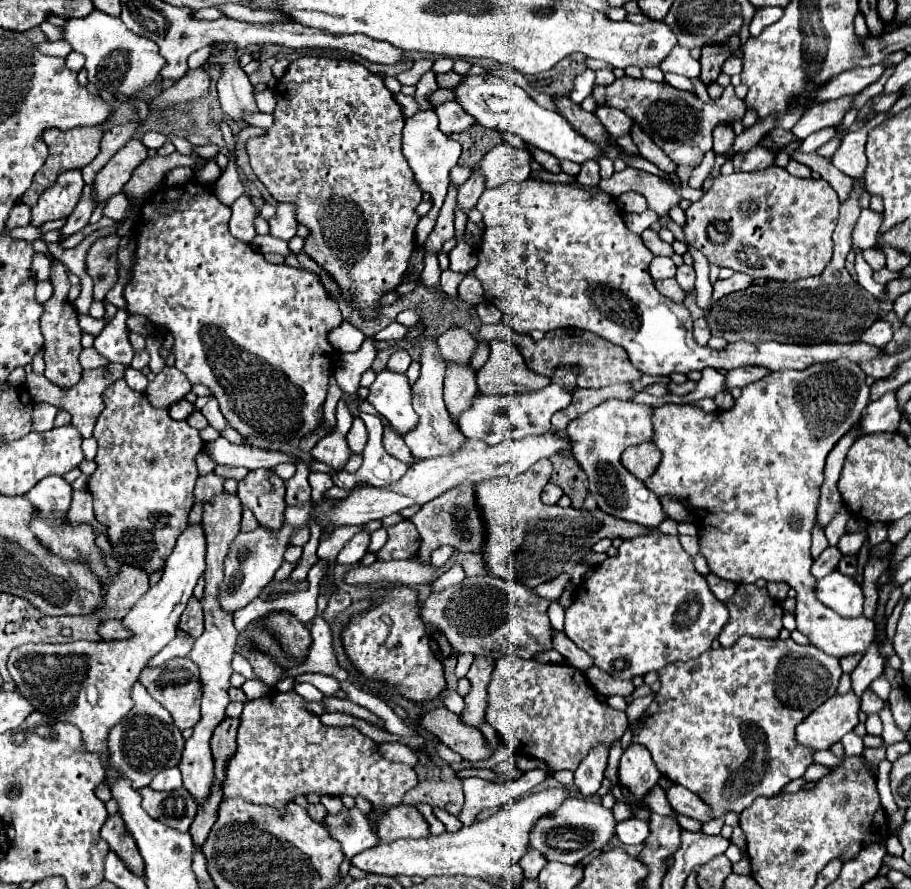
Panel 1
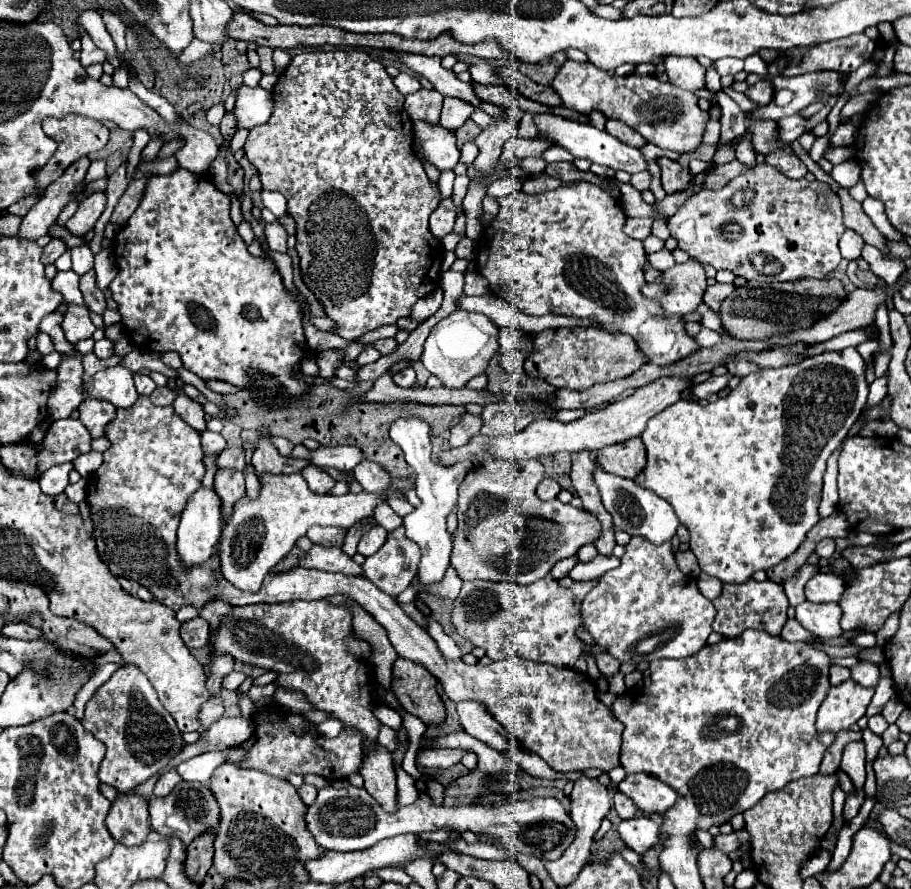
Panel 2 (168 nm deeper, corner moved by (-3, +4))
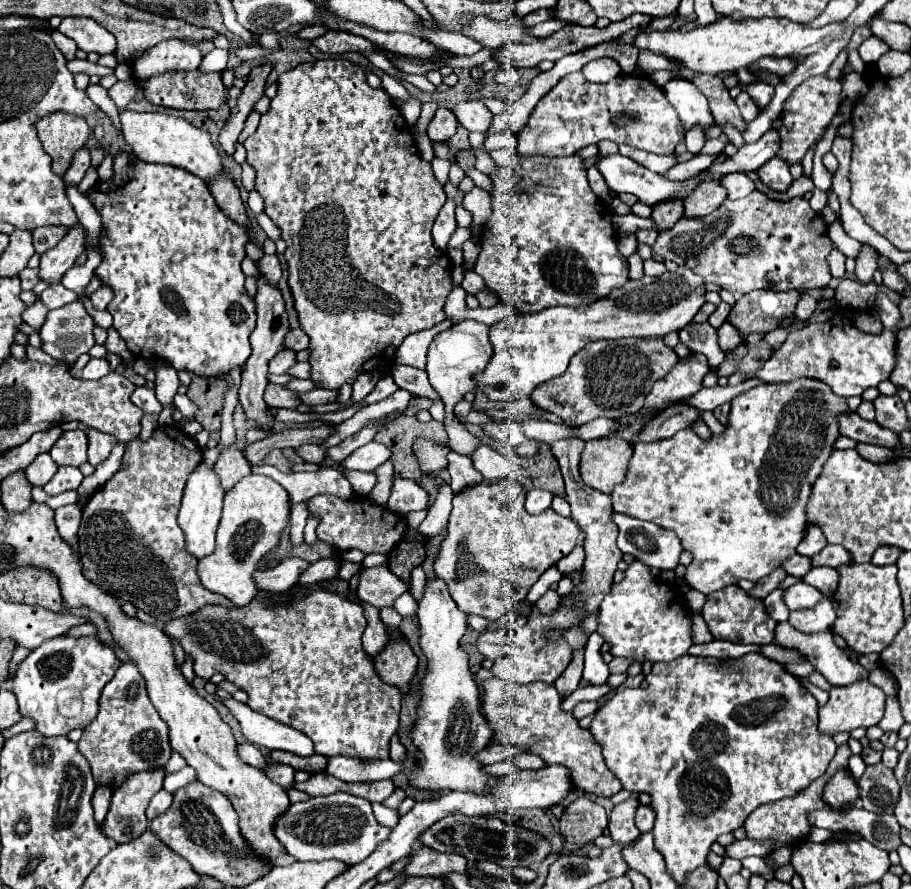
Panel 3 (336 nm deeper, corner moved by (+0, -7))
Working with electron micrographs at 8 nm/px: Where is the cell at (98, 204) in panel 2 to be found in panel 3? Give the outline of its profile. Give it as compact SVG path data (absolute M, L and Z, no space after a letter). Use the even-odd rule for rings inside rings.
M81 224L69 228L69 232L61 238L61 242L41 254L41 280L47 284L59 284L63 274L75 264L77 256L85 252L85 230Z

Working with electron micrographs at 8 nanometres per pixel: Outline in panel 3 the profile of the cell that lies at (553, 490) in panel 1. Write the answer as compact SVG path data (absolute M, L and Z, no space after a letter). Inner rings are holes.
M529 490L527 500L525 500L525 510L529 514L541 514L551 506L553 494L547 490Z

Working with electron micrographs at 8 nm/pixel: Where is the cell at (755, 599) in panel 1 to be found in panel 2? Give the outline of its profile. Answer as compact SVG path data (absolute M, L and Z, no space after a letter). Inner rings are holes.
M748 579L740 585L724 585L722 595L712 603L718 611L712 629L722 637L738 637L746 629L762 629L770 635L780 635L784 623L788 621L786 617L788 599L784 597L784 589L780 583L768 581L768 579L764 583Z

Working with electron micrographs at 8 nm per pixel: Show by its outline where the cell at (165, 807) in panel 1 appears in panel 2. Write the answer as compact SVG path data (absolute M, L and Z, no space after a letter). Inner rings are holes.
M180 781L180 785L176 785L176 789L172 789L170 795L166 797L150 797L150 825L156 833L160 835L170 835L174 833L176 837L180 837L186 845L198 837L200 833L204 833L206 829L216 829L218 827L218 819L220 819L220 809L216 803L216 797L212 795L212 791L208 787L204 787L202 783L188 783L188 781Z

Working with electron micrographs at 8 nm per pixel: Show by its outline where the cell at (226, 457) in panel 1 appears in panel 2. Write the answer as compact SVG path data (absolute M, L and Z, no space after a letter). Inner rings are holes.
M296 445L290 453L290 457L306 459L310 465L320 469L340 469L340 471L352 471L364 457L358 447L318 447L318 449L306 449L304 445Z

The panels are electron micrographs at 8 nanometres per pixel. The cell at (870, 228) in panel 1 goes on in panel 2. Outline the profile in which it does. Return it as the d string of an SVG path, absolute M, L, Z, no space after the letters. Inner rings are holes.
M846 229L846 233L840 239L842 257L848 259L848 261L860 257L860 251L862 251L864 245L866 245L866 241L864 241L864 237L860 237L860 233L852 233L850 229Z

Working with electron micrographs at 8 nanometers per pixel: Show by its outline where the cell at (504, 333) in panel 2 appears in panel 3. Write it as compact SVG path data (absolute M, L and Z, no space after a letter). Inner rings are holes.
M679 266L677 272L665 272L661 278L649 278L643 276L639 280L627 280L621 288L615 288L605 300L597 300L593 304L585 304L585 308L569 308L569 306L555 306L545 308L541 312L533 314L511 314L503 318L501 322L495 322L489 328L489 340L493 346L493 356L489 358L489 364L485 370L475 378L475 388L481 390L489 400L495 402L515 402L519 398L531 398L531 392L557 376L561 376L569 360L585 348L593 340L609 340L609 338L625 338L625 336L637 336L637 338L663 338L669 332L677 332L685 328L697 310L705 304L705 280L697 276L693 270Z

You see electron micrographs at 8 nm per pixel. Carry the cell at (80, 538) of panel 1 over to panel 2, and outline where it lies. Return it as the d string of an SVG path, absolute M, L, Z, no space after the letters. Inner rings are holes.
M64 463L64 465L54 465L52 469L48 469L48 473L42 473L42 477L38 477L42 493L60 495L68 485L68 473L72 469L74 469L72 463Z

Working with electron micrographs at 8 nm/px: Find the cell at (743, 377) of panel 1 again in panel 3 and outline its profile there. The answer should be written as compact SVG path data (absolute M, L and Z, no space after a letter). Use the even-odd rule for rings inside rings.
M671 404L661 414L653 416L653 420L649 420L649 428L645 428L645 432L641 432L641 436L635 436L629 444L635 446L637 442L655 442L671 438L675 432L689 428L697 418L699 410L687 404Z

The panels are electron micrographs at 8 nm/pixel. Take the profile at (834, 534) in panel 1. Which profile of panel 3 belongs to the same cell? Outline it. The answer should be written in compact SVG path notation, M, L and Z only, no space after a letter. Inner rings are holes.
M795 554L791 560L785 560L785 564L781 564L781 568L783 568L789 576L803 578L803 576L811 570L811 560L809 560L807 556Z

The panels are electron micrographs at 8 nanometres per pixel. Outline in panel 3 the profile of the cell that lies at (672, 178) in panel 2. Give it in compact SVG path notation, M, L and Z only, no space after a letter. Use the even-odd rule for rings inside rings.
M669 200L669 202L661 202L653 208L651 220L655 222L655 230L657 232L665 232L669 228L673 228L673 224L683 216L683 202L679 200Z

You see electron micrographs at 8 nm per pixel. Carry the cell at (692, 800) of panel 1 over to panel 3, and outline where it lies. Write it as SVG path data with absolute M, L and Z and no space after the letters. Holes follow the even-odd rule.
M639 806L637 816L635 816L635 826L639 828L641 834L651 832L651 828L653 828L653 820L655 820L655 812L651 810L651 806Z

